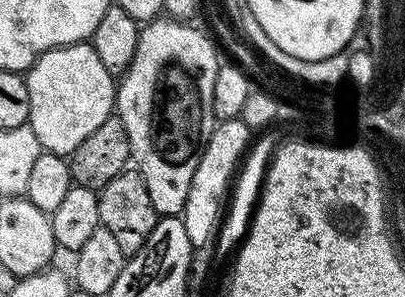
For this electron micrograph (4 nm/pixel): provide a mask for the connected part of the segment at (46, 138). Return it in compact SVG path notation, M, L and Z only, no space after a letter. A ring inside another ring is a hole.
M92 44L64 45L47 51L25 77L29 96L29 123L46 153L68 155L91 135L115 109L115 77L103 67Z

